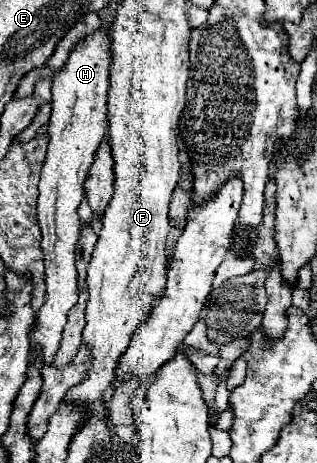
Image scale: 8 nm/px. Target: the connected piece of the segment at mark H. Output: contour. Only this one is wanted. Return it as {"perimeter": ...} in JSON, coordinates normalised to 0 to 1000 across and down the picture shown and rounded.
{"perimeter":[[[312,63],[312,71],[281,76],[230,106],[205,145],[180,153],[167,166],[167,244],[155,266],[155,326],[129,365],[123,434],[117,434],[117,477],[129,490],[129,538],[142,551],[142,607],[148,607],[148,646],[136,663],[117,672],[117,745],[129,745],[136,784],[167,784],[167,771],[192,741],[192,715],[211,698],[211,676],[243,654],[237,525],[249,516],[249,490],[256,490],[243,447],[268,430],[262,395],[274,382],[274,365],[293,352],[319,292],[331,292],[338,283],[338,197],[344,197],[344,136],[350,136],[344,93],[350,89],[338,63]]]}

